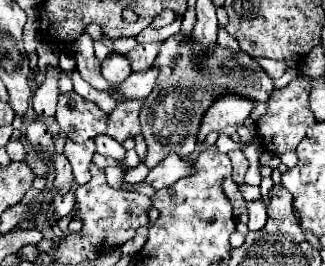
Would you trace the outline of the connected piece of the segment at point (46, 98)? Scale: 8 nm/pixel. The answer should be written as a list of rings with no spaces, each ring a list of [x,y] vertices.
[[[58,65],[46,67],[44,83],[32,95],[32,107],[34,107],[34,111],[38,115],[44,115],[44,117],[52,117],[54,115],[56,101],[58,101],[58,95],[60,95],[60,89],[58,89],[60,75],[62,75],[62,69]]]

